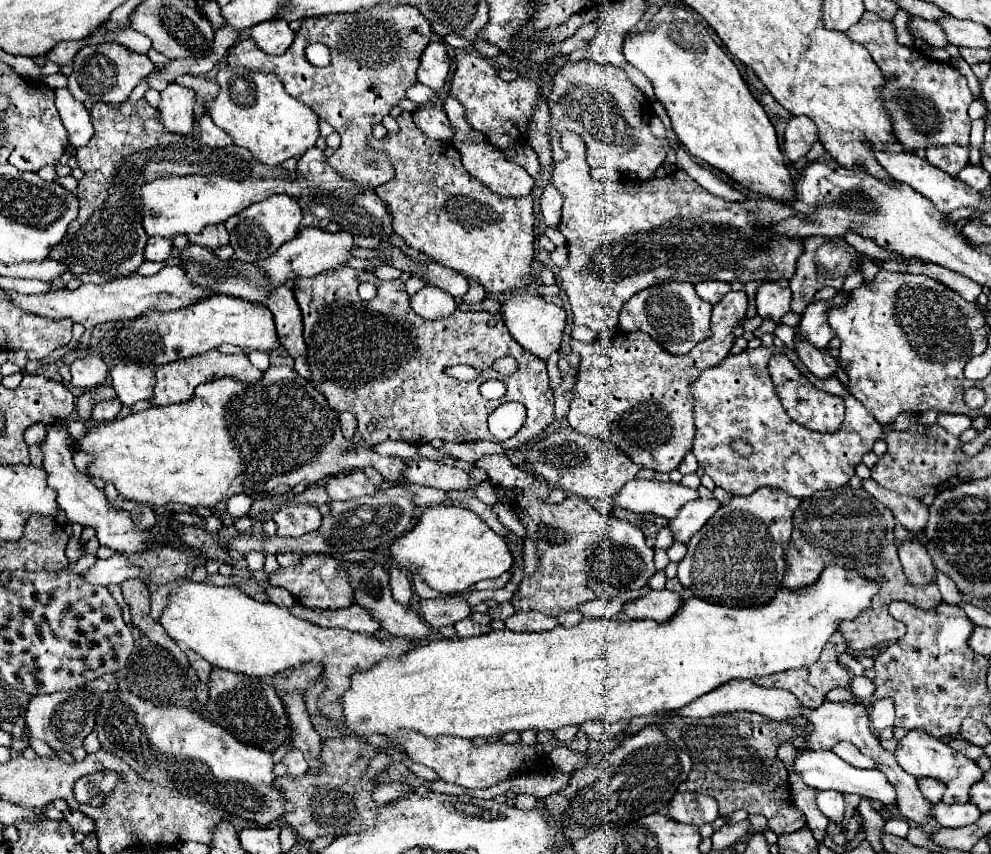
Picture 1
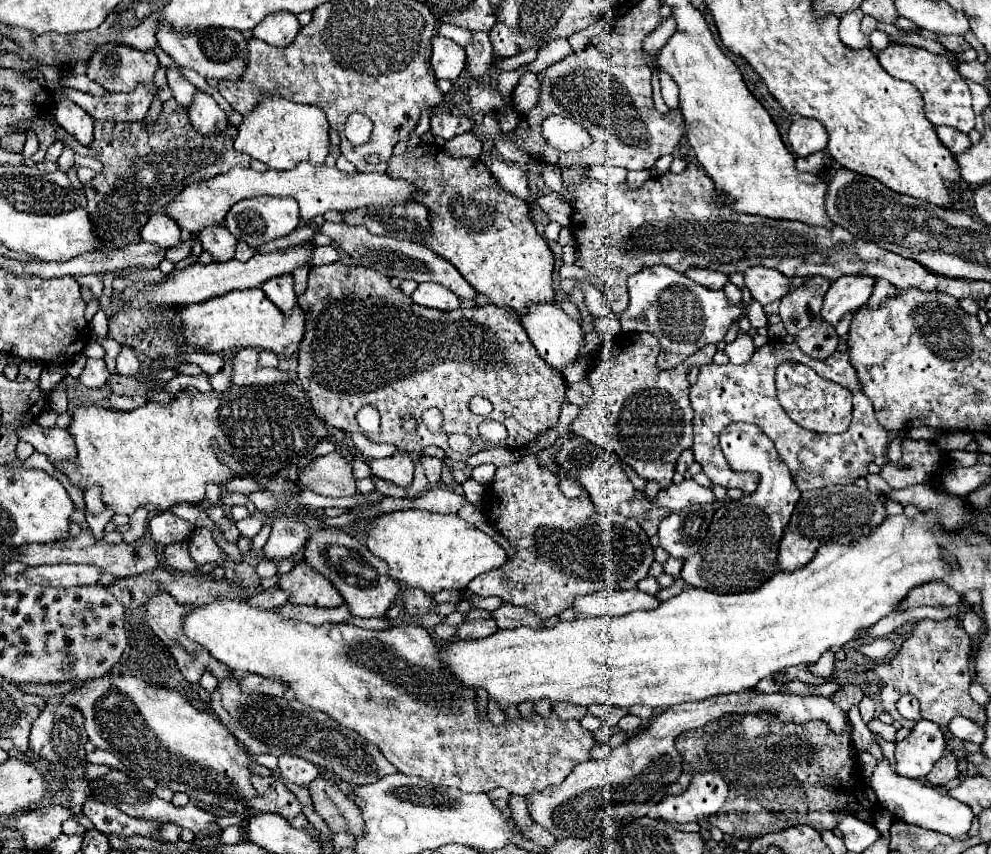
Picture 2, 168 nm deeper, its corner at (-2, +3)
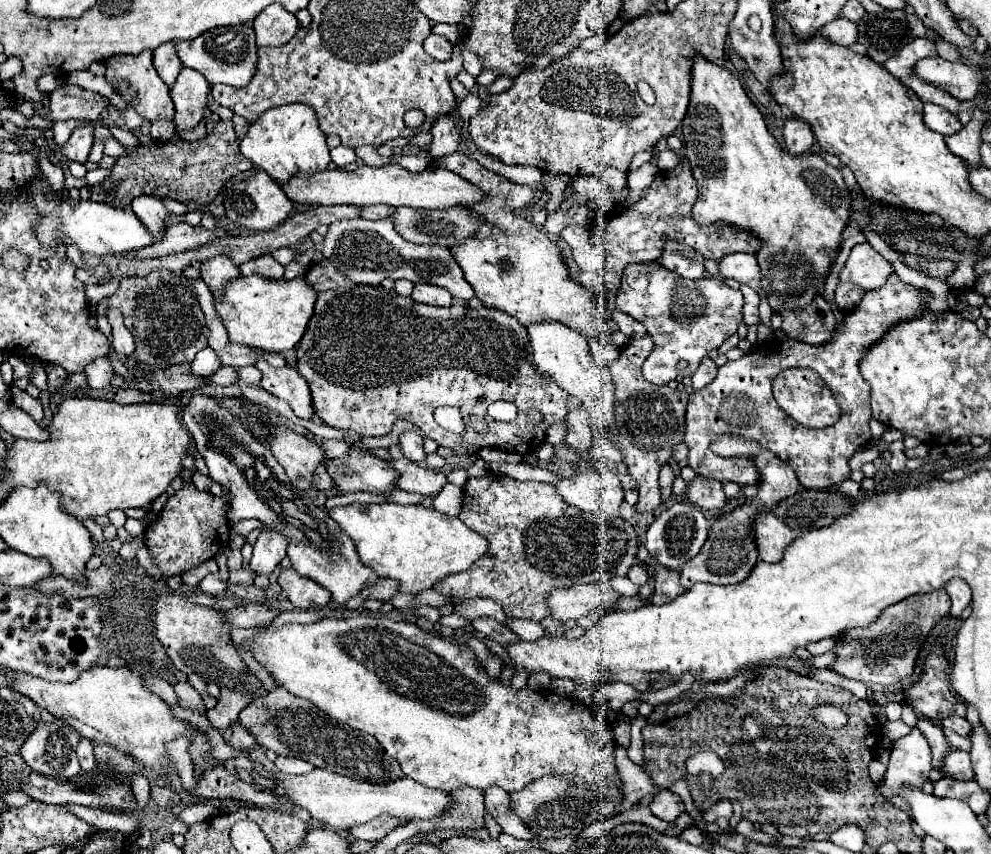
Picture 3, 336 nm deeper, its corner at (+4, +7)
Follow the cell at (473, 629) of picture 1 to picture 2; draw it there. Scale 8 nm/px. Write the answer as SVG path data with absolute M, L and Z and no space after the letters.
M465 620L457 626L457 636L463 640L477 640L495 634L497 630L495 620Z

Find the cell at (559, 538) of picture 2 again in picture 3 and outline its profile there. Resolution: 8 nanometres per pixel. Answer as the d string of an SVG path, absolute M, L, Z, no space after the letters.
M485 474L483 478L469 478L463 488L463 508L459 518L477 534L487 538L489 550L461 574L449 574L433 586L449 598L493 598L509 618L543 620L549 616L547 594L551 588L565 588L573 584L607 582L613 576L625 576L637 560L637 534L623 518L609 518L581 512L569 506L557 494L553 484L517 482L501 474Z

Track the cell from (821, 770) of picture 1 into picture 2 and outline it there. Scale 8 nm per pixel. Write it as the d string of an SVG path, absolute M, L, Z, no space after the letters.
M887 758L879 760L875 772L871 774L871 778L865 780L865 784L877 794L877 800L885 810L889 810L893 816L897 816L909 824L947 834L951 838L961 838L971 828L973 812L967 804L963 804L947 794L939 794L933 786L927 786L919 780L911 780L911 778L903 778L903 776L895 774L891 770L891 764Z

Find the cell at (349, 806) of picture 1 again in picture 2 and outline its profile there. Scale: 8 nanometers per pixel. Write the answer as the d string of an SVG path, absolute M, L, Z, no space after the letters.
M251 776L251 782L257 790L257 798L249 800L247 806L259 810L259 812L273 812L287 820L293 820L295 816L303 814L303 804L297 800L297 796L275 776Z

